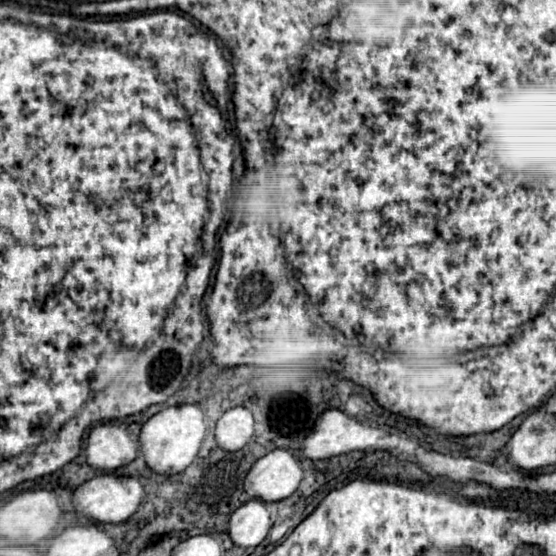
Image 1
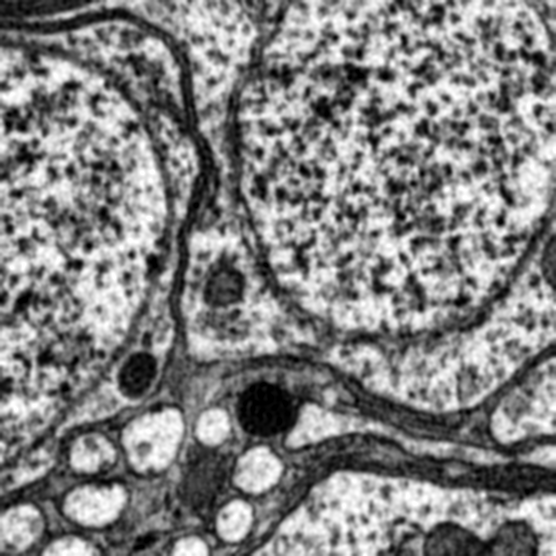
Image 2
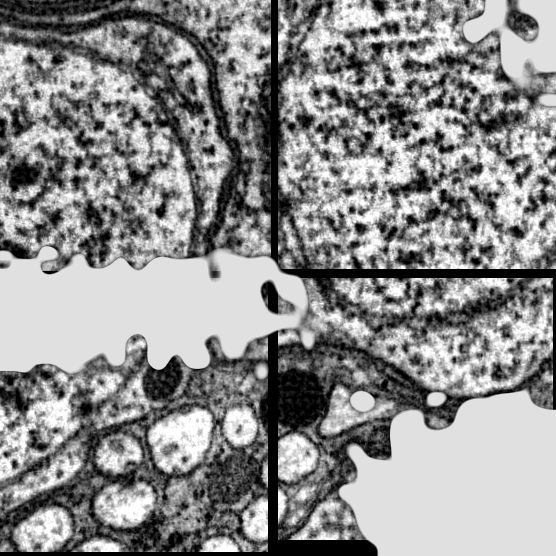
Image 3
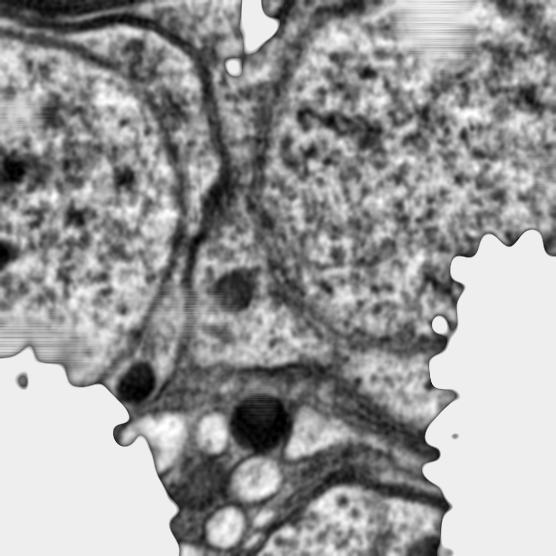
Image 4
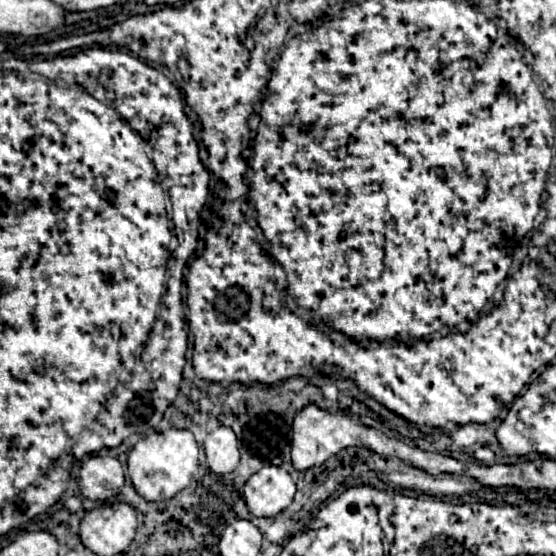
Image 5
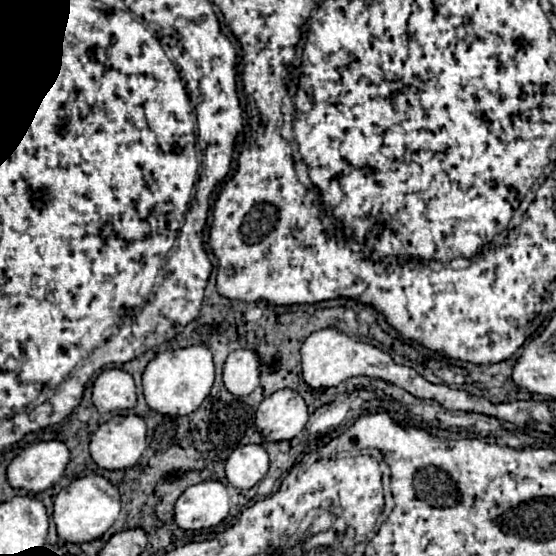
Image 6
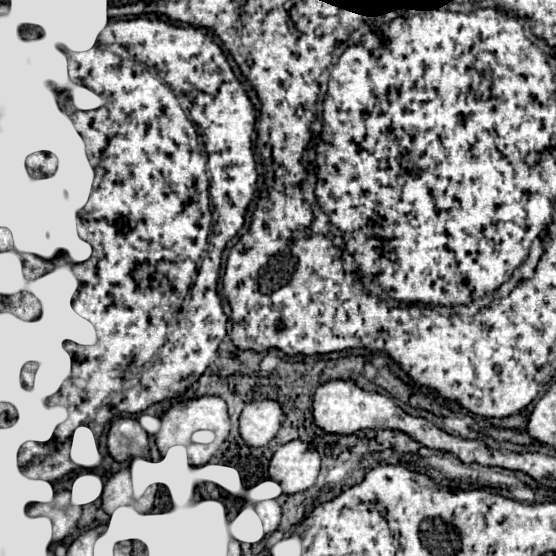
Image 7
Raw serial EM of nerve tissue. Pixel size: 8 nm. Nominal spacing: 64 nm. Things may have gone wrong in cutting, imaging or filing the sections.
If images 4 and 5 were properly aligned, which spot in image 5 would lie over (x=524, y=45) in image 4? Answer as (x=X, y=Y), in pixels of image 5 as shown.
(x=495, y=39)

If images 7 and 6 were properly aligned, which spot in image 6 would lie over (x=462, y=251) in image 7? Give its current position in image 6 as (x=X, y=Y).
(x=451, y=197)

